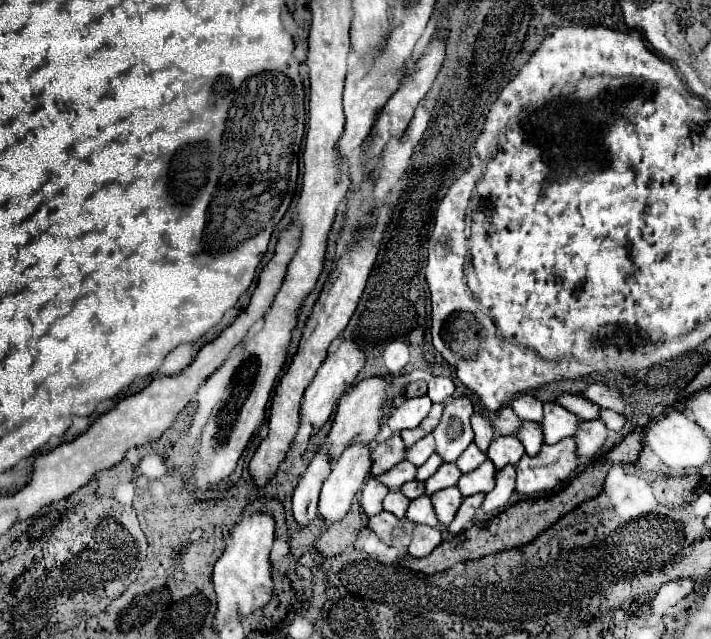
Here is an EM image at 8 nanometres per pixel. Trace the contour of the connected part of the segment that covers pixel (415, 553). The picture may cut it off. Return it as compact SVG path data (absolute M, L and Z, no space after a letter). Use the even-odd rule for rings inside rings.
M416 525L412 543L410 543L410 547L408 547L408 553L410 553L410 557L420 559L420 557L430 555L440 543L442 543L442 537L440 537L440 531L438 531L436 527Z

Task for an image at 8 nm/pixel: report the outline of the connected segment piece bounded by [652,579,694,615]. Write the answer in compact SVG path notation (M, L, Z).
M676 579L676 581L670 581L670 583L662 585L658 589L654 601L652 601L654 613L658 613L658 615L666 613L680 599L684 599L688 593L692 593L692 589L694 589L694 581L692 579Z

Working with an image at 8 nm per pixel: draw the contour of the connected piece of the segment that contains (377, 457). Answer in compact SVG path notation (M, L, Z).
M394 435L388 441L378 443L376 449L372 451L372 467L370 467L370 473L374 477L386 473L396 463L400 463L404 459L404 455L406 455L406 447L404 447L400 435Z

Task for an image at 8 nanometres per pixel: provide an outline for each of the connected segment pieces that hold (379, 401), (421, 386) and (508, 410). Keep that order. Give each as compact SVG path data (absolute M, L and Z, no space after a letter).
M370 377L370 379L360 381L354 387L350 387L342 395L342 399L338 401L338 409L336 409L336 415L334 415L334 421L332 421L332 429L328 433L328 439L330 439L328 457L332 461L336 461L338 455L342 455L342 451L346 447L350 447L354 443L372 443L378 429L380 429L384 403L388 399L392 399L394 395L402 395L402 391L404 391L404 387L392 387L390 383L386 383L380 377Z
M414 381L406 385L404 397L422 397L422 395L426 395L426 381Z
M502 407L494 417L494 427L500 431L500 435L516 435L520 425L522 421L518 419L518 415L514 415L512 407Z

